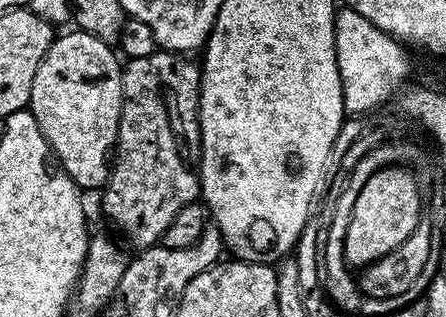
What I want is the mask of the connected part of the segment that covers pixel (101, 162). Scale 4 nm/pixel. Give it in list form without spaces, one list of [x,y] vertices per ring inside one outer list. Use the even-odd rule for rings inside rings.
[[[75,33],[69,39],[64,39],[53,46],[52,51],[48,55],[47,61],[42,65],[42,69],[38,73],[38,77],[32,83],[32,101],[30,104],[30,114],[32,120],[38,125],[38,129],[44,138],[44,144],[48,146],[48,151],[56,159],[56,163],[66,173],[66,177],[70,177],[70,181],[74,181],[74,185],[78,185],[78,189],[82,189],[85,195],[89,197],[97,197],[103,191],[111,192],[114,187],[116,174],[120,172],[120,149],[122,146],[122,136],[124,133],[124,72],[122,70],[121,60],[116,60],[116,55],[109,44],[98,41],[93,35],[87,33]]]

